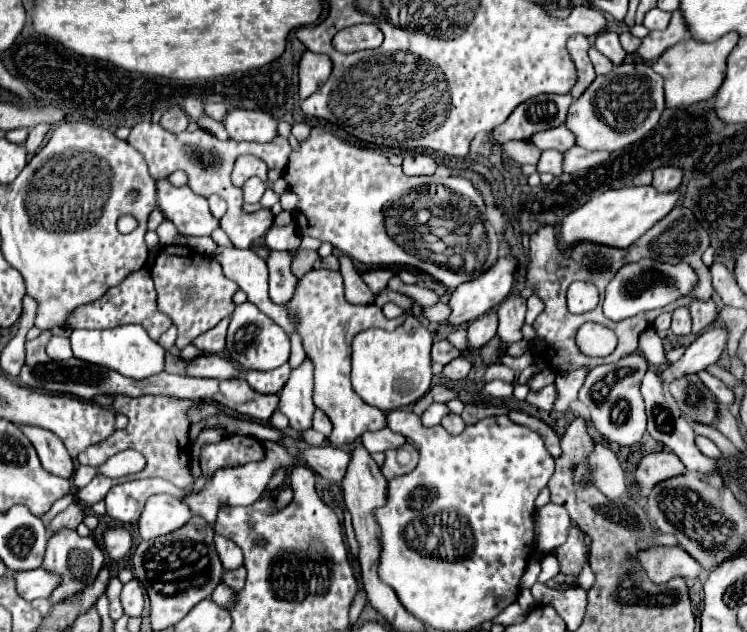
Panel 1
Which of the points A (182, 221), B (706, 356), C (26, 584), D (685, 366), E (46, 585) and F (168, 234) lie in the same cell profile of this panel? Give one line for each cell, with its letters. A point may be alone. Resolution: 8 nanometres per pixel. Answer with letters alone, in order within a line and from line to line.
A
B D
C E
F

